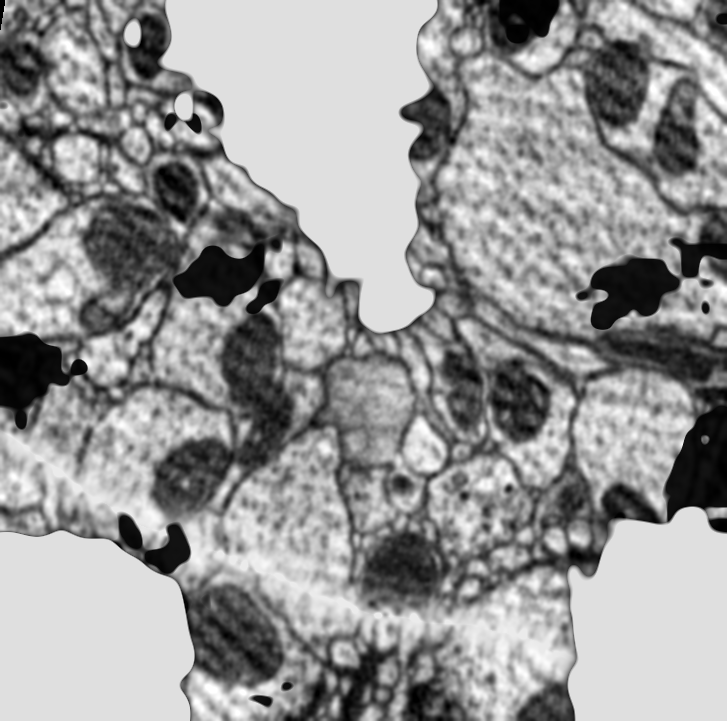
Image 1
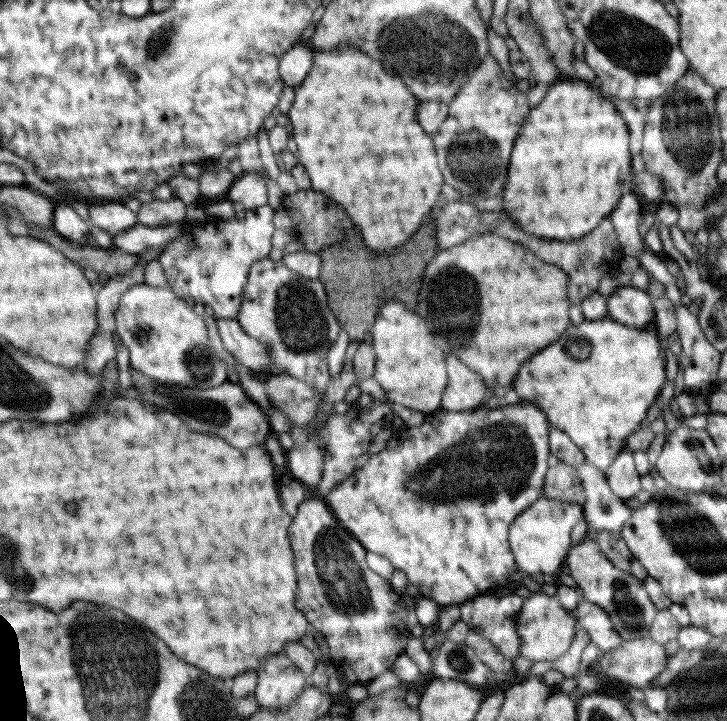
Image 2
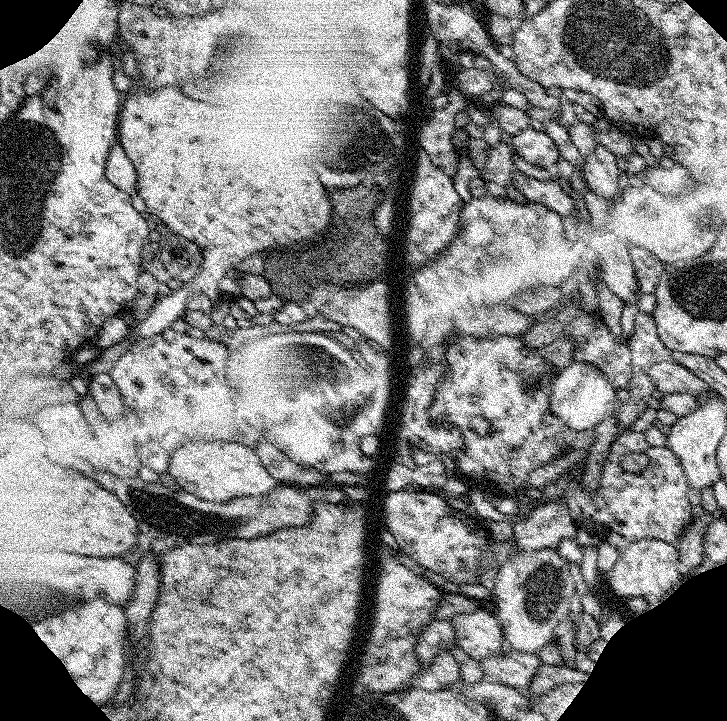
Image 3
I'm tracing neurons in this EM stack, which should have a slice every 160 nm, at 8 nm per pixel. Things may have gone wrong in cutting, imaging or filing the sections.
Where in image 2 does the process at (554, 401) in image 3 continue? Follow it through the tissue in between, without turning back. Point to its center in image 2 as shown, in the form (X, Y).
(540, 540)

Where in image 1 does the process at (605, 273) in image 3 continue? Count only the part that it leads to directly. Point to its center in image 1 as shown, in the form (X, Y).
(134, 143)

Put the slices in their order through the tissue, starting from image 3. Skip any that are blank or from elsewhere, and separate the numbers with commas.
3, 2, 1

